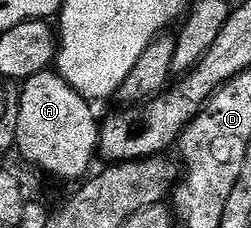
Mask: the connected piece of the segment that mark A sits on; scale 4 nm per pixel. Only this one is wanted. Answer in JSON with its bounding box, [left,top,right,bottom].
[16,73,101,182]

